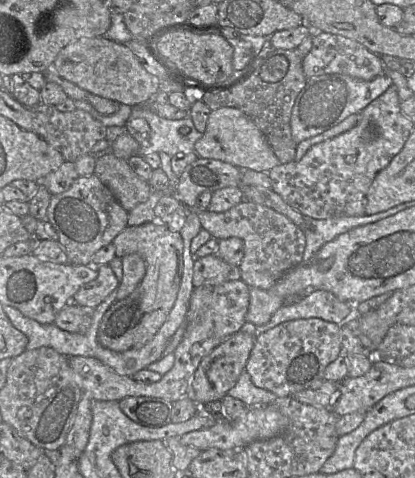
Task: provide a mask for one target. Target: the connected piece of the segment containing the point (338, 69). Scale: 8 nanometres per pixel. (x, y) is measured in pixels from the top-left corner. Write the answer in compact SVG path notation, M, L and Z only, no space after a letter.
M313 31L312 39L312 48L303 57L303 70L307 78L323 74L344 74L369 81L385 74L385 66L380 56L353 39L323 31Z

